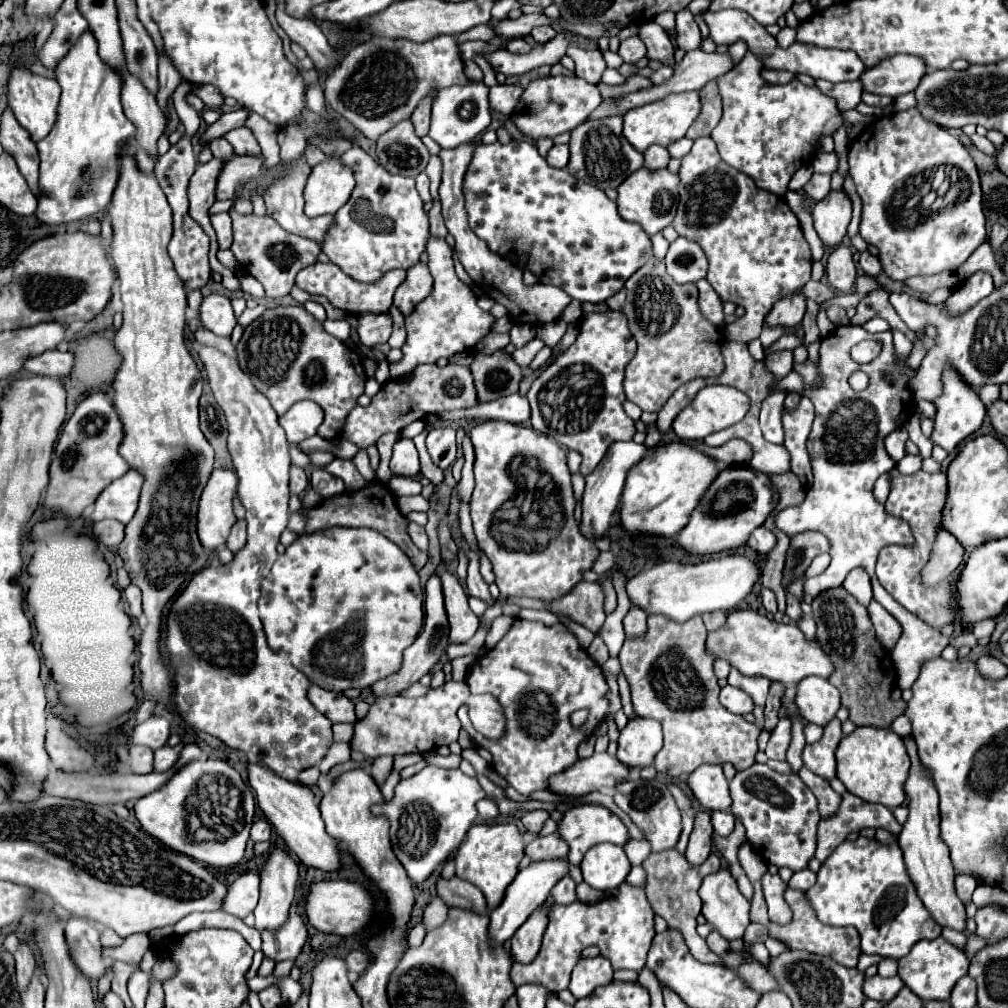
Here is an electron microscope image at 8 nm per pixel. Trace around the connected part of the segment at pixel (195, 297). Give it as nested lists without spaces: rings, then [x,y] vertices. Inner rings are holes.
[[[190,291],[188,293],[188,315],[198,319],[198,307],[202,303],[202,293],[200,291]]]

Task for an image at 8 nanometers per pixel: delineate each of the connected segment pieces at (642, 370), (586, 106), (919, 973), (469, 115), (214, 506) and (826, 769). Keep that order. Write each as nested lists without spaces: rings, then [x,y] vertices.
[[[650,259],[644,267],[640,267],[618,291],[618,295],[612,295],[606,305],[610,309],[622,311],[628,317],[630,333],[634,335],[638,349],[634,359],[626,365],[624,375],[624,391],[626,397],[636,403],[642,411],[660,411],[662,405],[668,401],[674,389],[678,389],[682,383],[692,381],[696,377],[716,377],[724,371],[724,361],[720,355],[720,347],[724,343],[724,335],[718,327],[708,323],[700,311],[698,311],[698,289],[696,285],[676,285],[670,275],[664,269],[664,261]]]
[[[544,77],[532,81],[520,97],[520,105],[514,109],[512,121],[516,127],[532,137],[556,137],[564,131],[572,131],[588,119],[588,115],[602,103],[598,85],[590,85],[580,77]]]
[[[942,937],[932,939],[932,941],[922,939],[912,947],[912,951],[906,957],[898,961],[898,975],[906,983],[906,987],[910,987],[924,1001],[948,999],[956,981],[968,973],[968,965],[970,963],[968,963],[966,953],[952,947],[946,939]]]
[[[482,81],[454,85],[448,89],[440,89],[438,97],[432,103],[432,123],[430,123],[430,137],[442,145],[442,149],[458,147],[466,141],[478,137],[490,125],[490,101],[486,99],[488,87]]]
[[[214,469],[198,505],[198,537],[206,551],[226,545],[230,527],[236,517],[232,513],[232,497],[238,479],[232,471]]]
[[[832,719],[826,727],[824,727],[824,735],[818,743],[806,743],[804,751],[802,751],[802,761],[804,765],[824,777],[826,781],[832,781],[836,777],[836,759],[834,759],[834,751],[838,747],[842,739],[842,731],[840,731],[840,721]]]

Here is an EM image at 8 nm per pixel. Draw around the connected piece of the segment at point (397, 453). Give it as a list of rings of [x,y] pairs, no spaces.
[[[402,437],[396,441],[390,469],[394,475],[402,475],[402,477],[416,477],[420,473],[420,459],[412,439]]]

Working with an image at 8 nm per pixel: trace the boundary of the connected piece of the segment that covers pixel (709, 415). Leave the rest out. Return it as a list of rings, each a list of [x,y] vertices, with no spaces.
[[[708,385],[700,389],[696,399],[676,415],[672,429],[682,441],[702,441],[706,435],[738,423],[748,413],[748,409],[750,409],[750,401],[742,391],[726,385]]]

